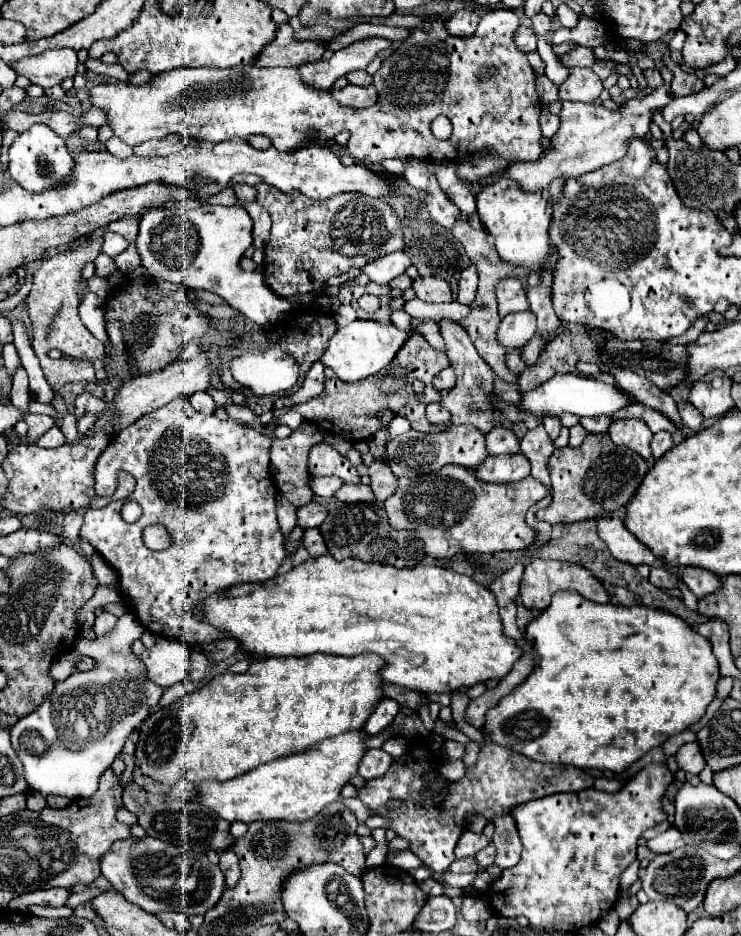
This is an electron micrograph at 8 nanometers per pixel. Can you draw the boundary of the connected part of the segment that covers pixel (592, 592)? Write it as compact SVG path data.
M535 559L535 561L531 561L531 563L525 567L525 573L523 573L523 579L521 579L519 597L521 597L521 603L523 603L527 609L543 611L543 609L551 603L551 597L553 597L557 591L575 591L575 593L579 593L581 597L585 597L585 599L589 599L589 601L595 601L595 603L607 603L607 601L609 601L609 595L607 595L605 587L601 585L601 581L597 581L597 579L595 579L587 569L583 569L581 565L565 563L565 561L541 561L541 559Z

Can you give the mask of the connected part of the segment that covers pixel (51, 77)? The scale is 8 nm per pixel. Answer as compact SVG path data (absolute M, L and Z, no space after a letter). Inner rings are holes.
M53 49L37 57L21 61L21 65L11 65L19 75L31 79L31 83L41 87L59 85L63 79L73 77L77 71L77 51L75 49Z

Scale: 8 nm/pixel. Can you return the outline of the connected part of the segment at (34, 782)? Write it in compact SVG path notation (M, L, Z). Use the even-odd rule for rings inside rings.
M125 613L117 621L117 629L105 637L105 641L87 641L79 639L75 649L83 655L89 655L97 661L97 667L87 673L75 671L65 681L57 681L49 699L43 701L41 709L25 715L13 725L11 745L19 755L25 781L31 791L41 795L61 795L67 799L89 797L97 791L101 773L111 767L115 757L121 753L125 737L139 727L139 723L149 715L149 707L159 703L163 695L163 687L153 685L145 677L145 669L131 653L131 643L143 635L143 625L133 617L133 613ZM75 719L87 721L87 739L83 741L83 731L75 733Z

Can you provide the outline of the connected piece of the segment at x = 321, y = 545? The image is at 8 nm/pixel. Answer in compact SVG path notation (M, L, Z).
M317 527L313 529L305 529L305 535L303 535L303 545L305 549L309 551L311 557L321 557L321 555L327 555L327 547L325 547L325 541L321 537L321 531Z

